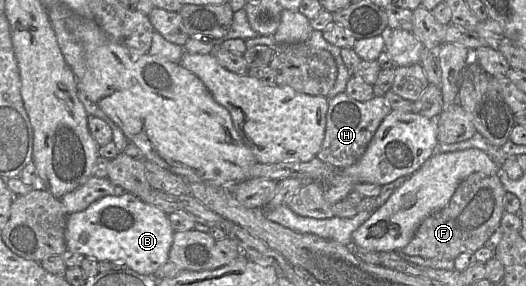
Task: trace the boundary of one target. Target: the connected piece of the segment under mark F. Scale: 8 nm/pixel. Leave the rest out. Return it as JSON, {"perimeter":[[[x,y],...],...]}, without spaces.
{"perimeter":[[[477,172],[459,183],[449,203],[441,210],[426,217],[417,228],[403,252],[423,258],[453,259],[465,252],[475,253],[487,245],[499,229],[504,214],[505,190],[498,174]]]}

